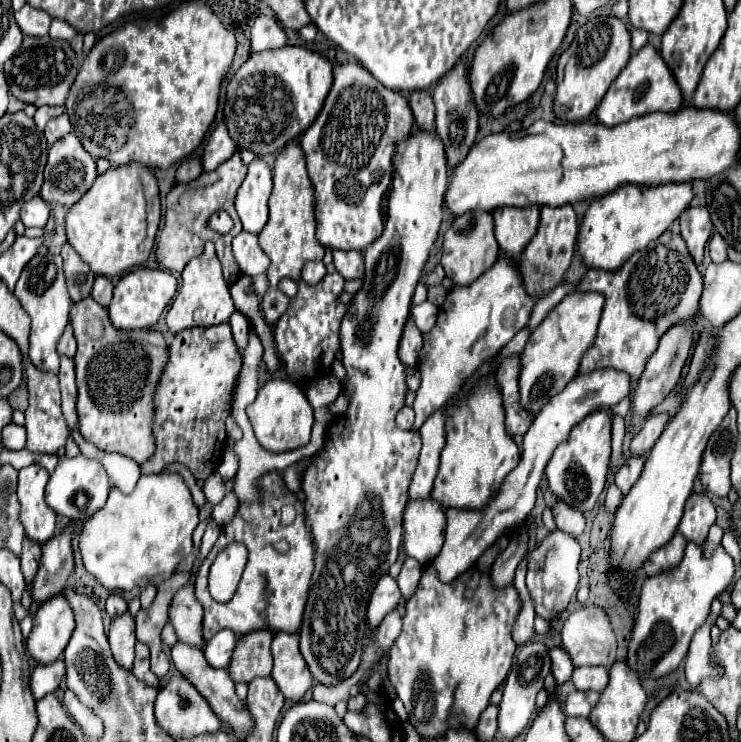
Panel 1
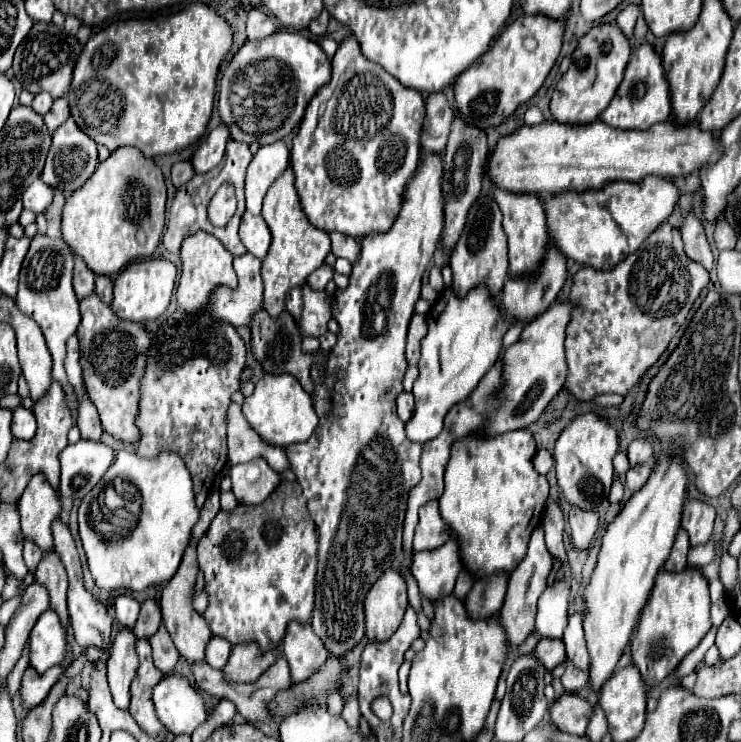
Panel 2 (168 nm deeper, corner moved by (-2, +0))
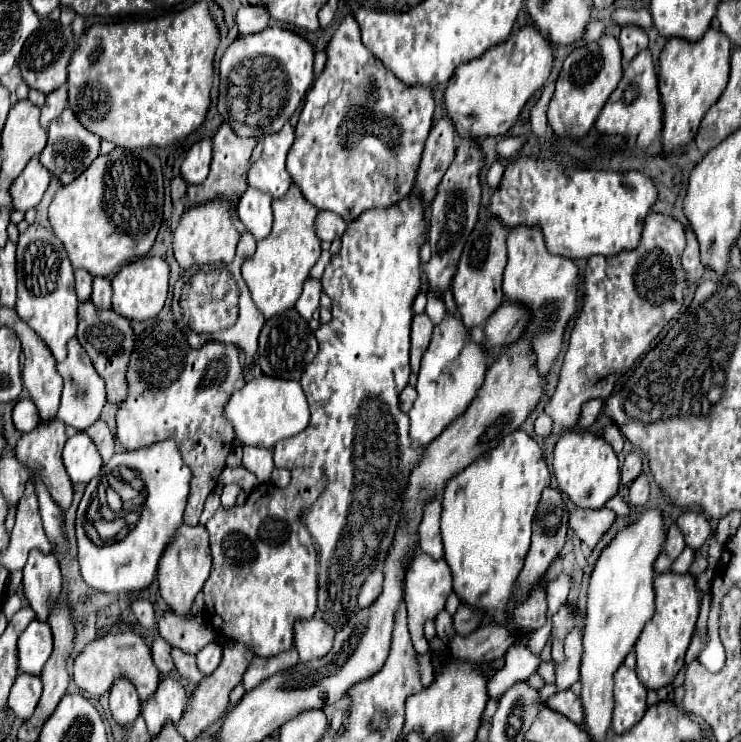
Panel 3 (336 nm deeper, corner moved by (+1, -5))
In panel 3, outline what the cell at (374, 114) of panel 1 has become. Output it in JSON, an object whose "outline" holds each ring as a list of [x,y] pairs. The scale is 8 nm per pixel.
{"outline":[[[349,15],[343,19],[343,23],[339,25],[339,29],[335,31],[333,39],[327,45],[327,63],[323,73],[315,79],[313,87],[307,93],[299,123],[295,127],[295,143],[287,155],[287,171],[293,179],[293,185],[297,185],[301,189],[303,199],[307,199],[313,207],[319,207],[321,211],[335,211],[343,221],[351,221],[357,219],[365,209],[383,209],[383,207],[391,207],[395,203],[399,203],[401,199],[405,199],[411,193],[411,187],[415,183],[415,171],[419,169],[419,159],[425,147],[425,139],[429,135],[431,129],[431,119],[433,119],[433,95],[429,87],[407,87],[403,85],[375,55],[371,55],[363,43],[361,43],[361,35],[359,35],[359,25],[357,21]]]}

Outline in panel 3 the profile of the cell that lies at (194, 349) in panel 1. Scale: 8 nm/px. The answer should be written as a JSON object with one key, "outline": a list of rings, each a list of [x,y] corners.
{"outline":[[[173,317],[133,323],[133,331],[135,349],[127,369],[129,395],[117,411],[117,439],[127,451],[165,439],[177,443],[185,465],[193,473],[185,523],[197,525],[205,499],[215,489],[217,477],[225,469],[225,459],[233,449],[233,427],[227,423],[223,407],[245,385],[239,349],[215,341],[193,349]]]}

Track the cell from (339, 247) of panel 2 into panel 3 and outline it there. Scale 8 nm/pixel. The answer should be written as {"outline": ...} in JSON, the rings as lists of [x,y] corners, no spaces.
{"outline":[[[321,211],[319,217],[316,218],[316,234],[319,235],[321,241],[333,243],[335,239],[343,237],[345,229],[347,229],[347,223],[331,211]]]}

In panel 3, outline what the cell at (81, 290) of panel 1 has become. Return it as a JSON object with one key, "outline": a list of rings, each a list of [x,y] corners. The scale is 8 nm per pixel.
{"outline":[[[75,269],[75,289],[77,289],[77,299],[81,303],[91,297],[91,283],[93,283],[93,277],[87,271]]]}

